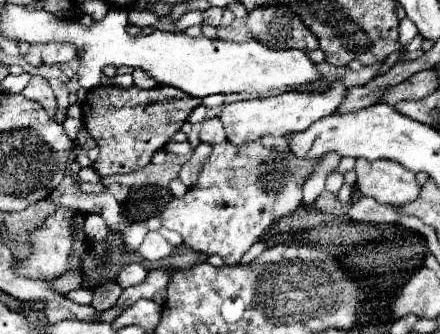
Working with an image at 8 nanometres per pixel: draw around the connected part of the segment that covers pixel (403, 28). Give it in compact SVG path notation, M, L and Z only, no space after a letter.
M408 19L400 21L400 45L402 47L406 47L416 37L416 33L418 33L418 29L412 21L408 21Z

